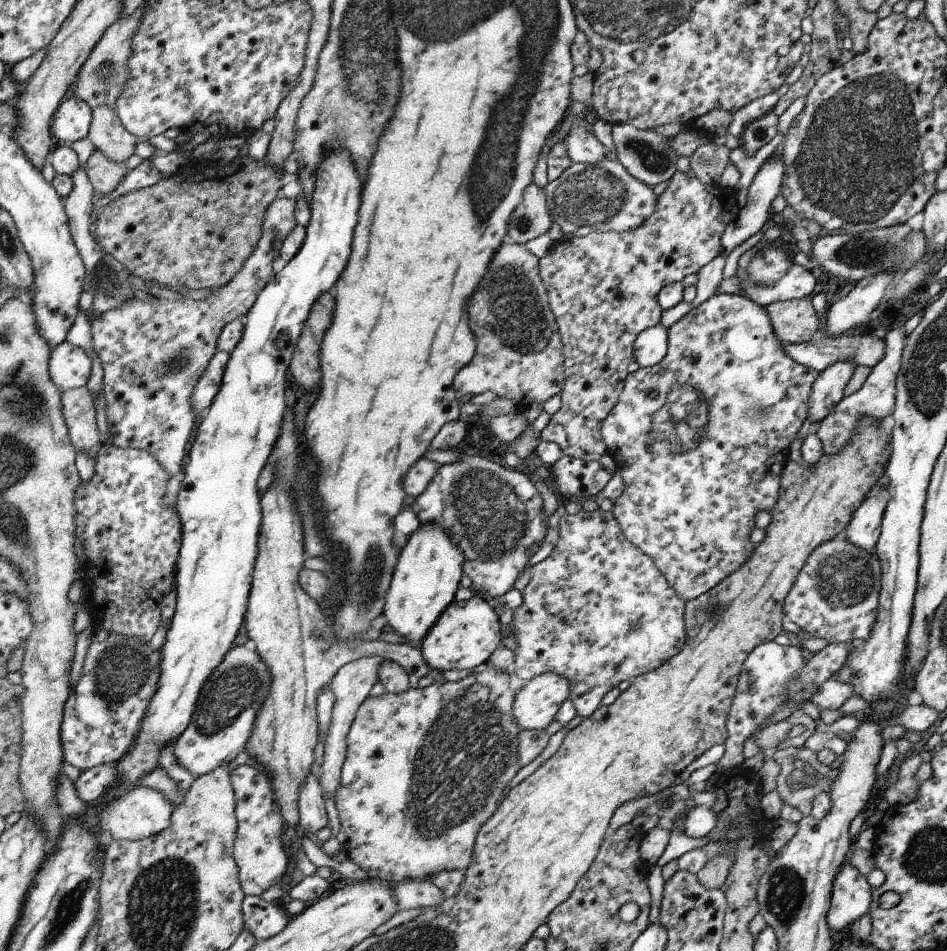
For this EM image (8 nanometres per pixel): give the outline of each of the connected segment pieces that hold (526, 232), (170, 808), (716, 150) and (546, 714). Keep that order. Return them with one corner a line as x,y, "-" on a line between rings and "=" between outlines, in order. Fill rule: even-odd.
532,183
524,189
522,198
516,212
512,212
506,238
510,238
514,244
525,245
526,242
548,232
553,220
543,188
=
136,787
128,794
114,798
98,810
98,826
111,840
140,841
141,839
160,834
173,821
174,804
164,794
154,788
=
712,141
702,144
692,154
690,159
690,170
702,184
717,183
728,166
730,149
723,141
=
540,673
540,676
535,676
526,686
522,687
514,698
512,712
514,712
516,724
520,726
521,731
545,730
568,698
570,698
570,682
564,676
556,673

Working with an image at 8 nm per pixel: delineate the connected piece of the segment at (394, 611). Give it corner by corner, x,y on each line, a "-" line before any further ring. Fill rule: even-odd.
421,524
401,545
396,568
386,594
384,616
392,630
406,643
420,644
440,614
455,601
458,587
466,583
463,572
464,552
450,540
438,524

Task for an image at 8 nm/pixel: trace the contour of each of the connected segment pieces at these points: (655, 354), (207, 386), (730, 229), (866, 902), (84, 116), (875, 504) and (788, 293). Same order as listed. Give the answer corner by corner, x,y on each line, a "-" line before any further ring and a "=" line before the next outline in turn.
658,324
647,328
636,337
633,344
635,361
642,368
656,366
667,353
667,328
=
218,351
209,362
208,368
201,374
198,384
194,386
192,402
194,410
197,411
198,419
204,416
214,397
218,394
230,357
231,353
=
782,154
780,156
770,155
766,159
766,162
762,164
762,168
758,170
756,178
754,178
750,188
748,188
746,205
739,210
738,216
726,227
722,238
720,238
720,254
722,254
724,258
727,258
736,247
740,246
740,244
744,243
748,238
754,236
754,234
764,226
768,217
771,217
772,201
781,192
785,172
786,169
=
847,860
840,866
832,888
827,914
830,930
842,932
855,929
858,920
868,913
872,904
872,886
858,869
=
68,95
53,114
52,134
60,142
70,144
89,134
93,122
92,107
75,95
=
880,496
865,498
845,528
846,540
862,550
875,552
886,505
886,500
=
785,232
773,242
764,240
763,237
739,258
735,275
738,278
738,286
742,288
742,296
763,307
773,302
812,297
817,278
812,271
793,263
800,251
797,240
790,232

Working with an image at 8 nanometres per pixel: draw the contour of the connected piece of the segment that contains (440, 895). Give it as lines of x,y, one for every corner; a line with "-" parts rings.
408,880
392,884
390,888
398,902
398,911
424,907
441,911
450,903
442,890
428,880

